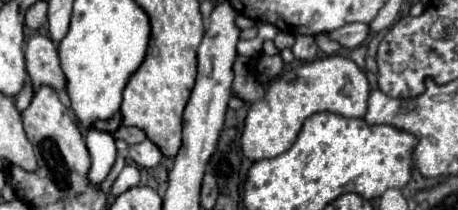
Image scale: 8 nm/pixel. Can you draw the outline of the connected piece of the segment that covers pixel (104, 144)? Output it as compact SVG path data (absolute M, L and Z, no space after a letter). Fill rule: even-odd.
M88 129L86 135L86 147L90 151L92 157L92 167L90 167L90 183L100 185L106 175L110 173L114 161L116 161L116 145L114 145L114 137L106 131L98 131L98 129Z

